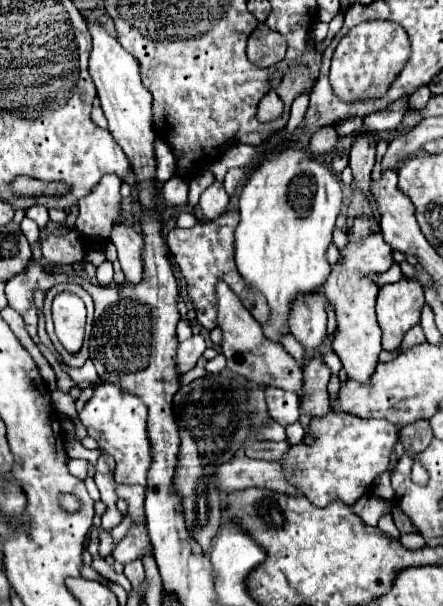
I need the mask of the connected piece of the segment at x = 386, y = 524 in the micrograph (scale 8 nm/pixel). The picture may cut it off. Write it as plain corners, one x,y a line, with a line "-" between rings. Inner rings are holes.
384,515
384,519
380,519
380,521
378,521
378,529
380,529
382,533
390,535
392,539
398,539
398,537
400,537
400,533
398,533
396,525
392,523
392,517
390,517
390,515

